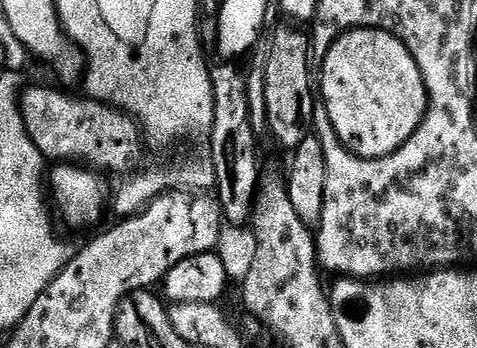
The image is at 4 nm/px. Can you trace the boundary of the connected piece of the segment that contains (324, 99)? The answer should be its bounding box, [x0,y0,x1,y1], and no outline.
[321,23,427,159]

